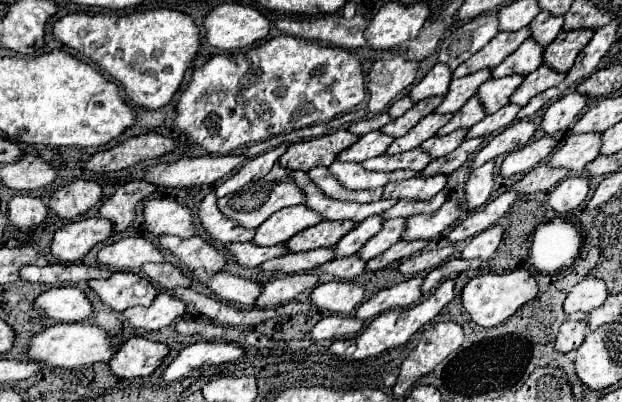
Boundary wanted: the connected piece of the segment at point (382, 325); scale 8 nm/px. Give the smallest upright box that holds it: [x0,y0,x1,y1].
[331,278,455,360]

